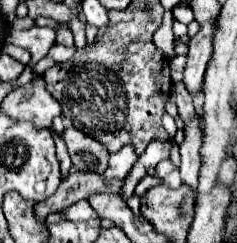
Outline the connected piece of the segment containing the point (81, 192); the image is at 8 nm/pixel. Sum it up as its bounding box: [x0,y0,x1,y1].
[36,170,122,224]

